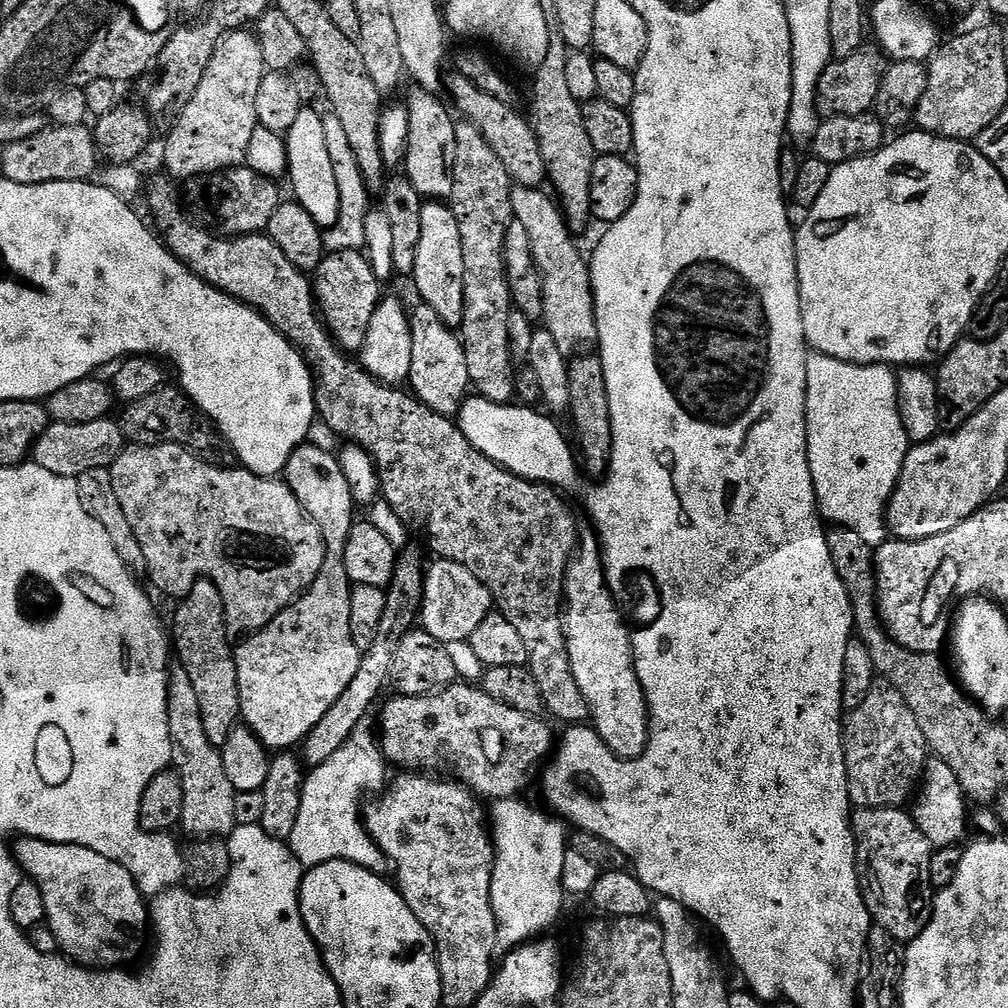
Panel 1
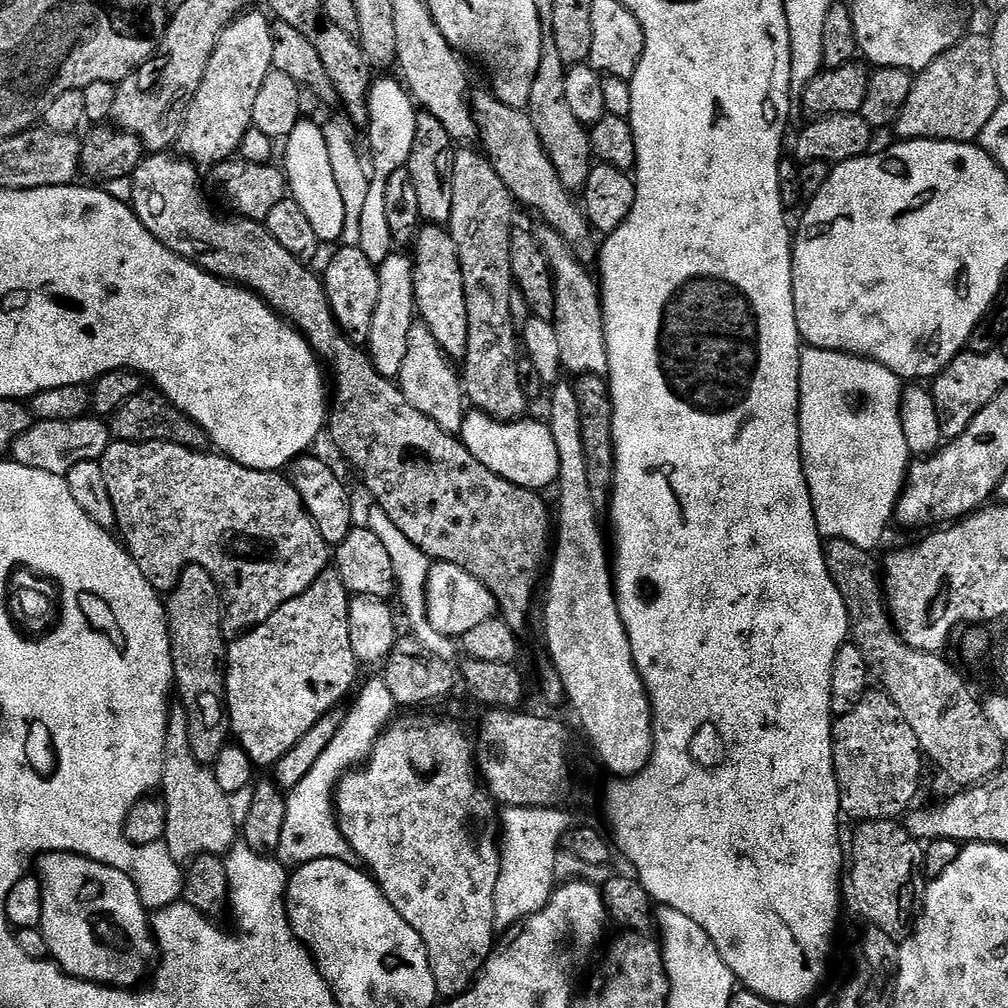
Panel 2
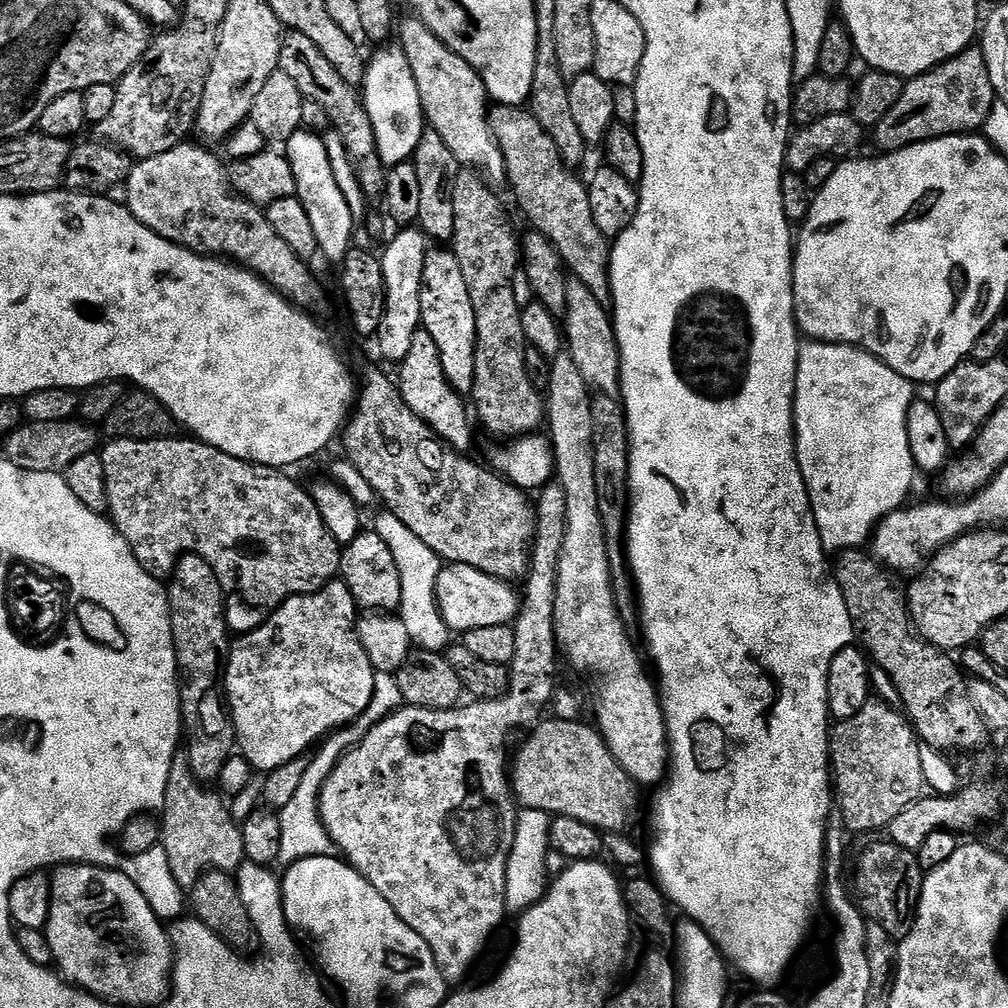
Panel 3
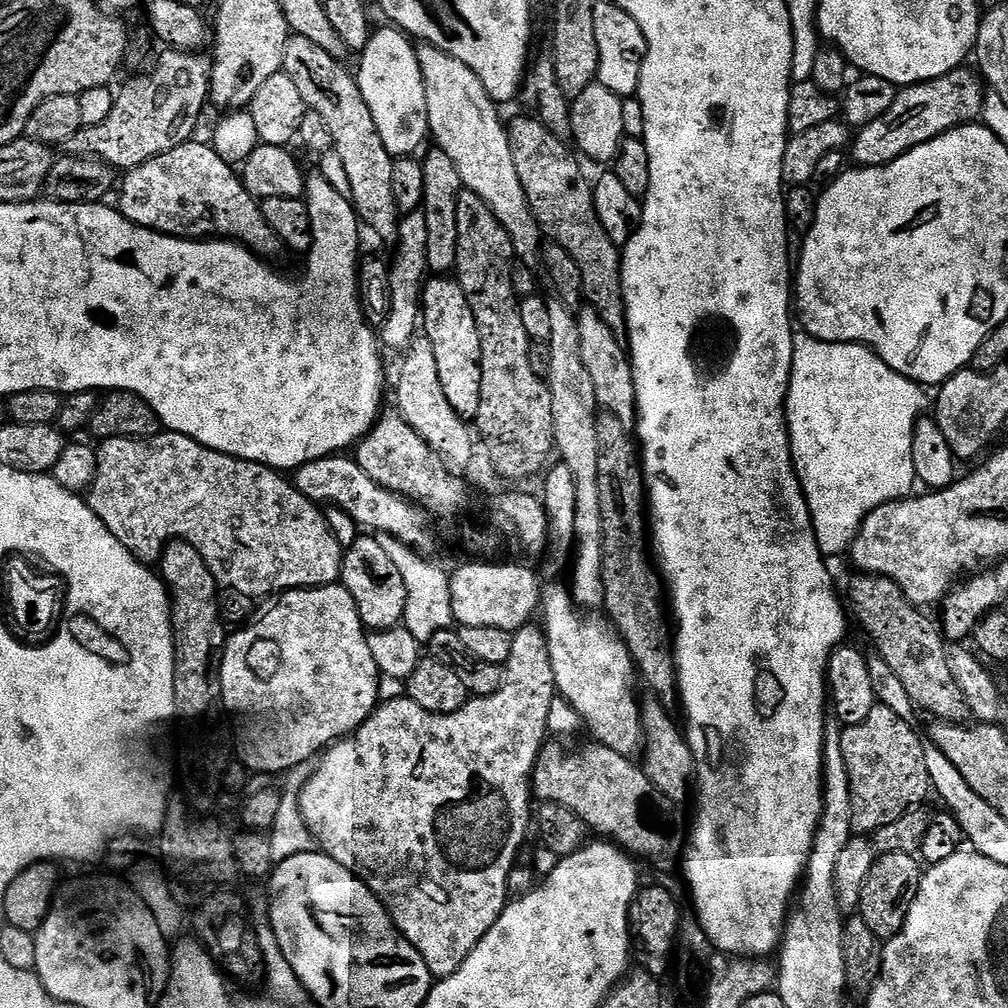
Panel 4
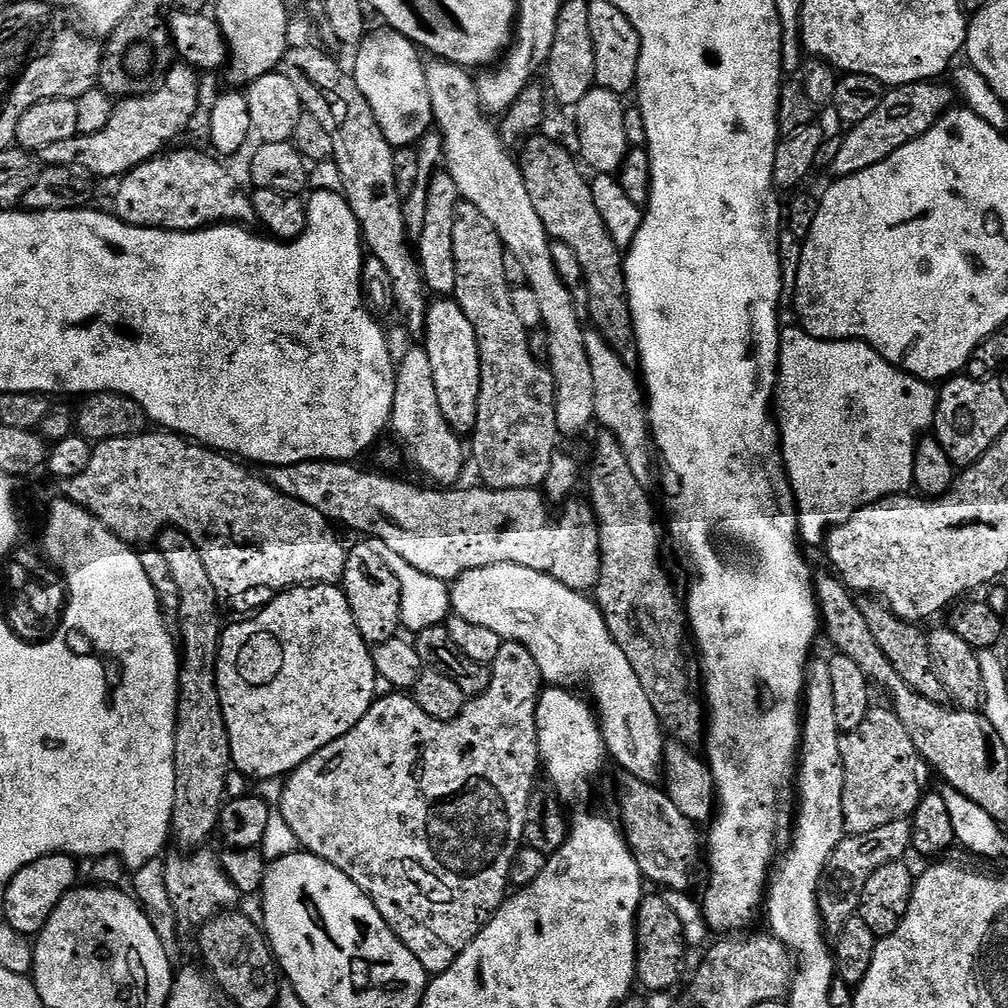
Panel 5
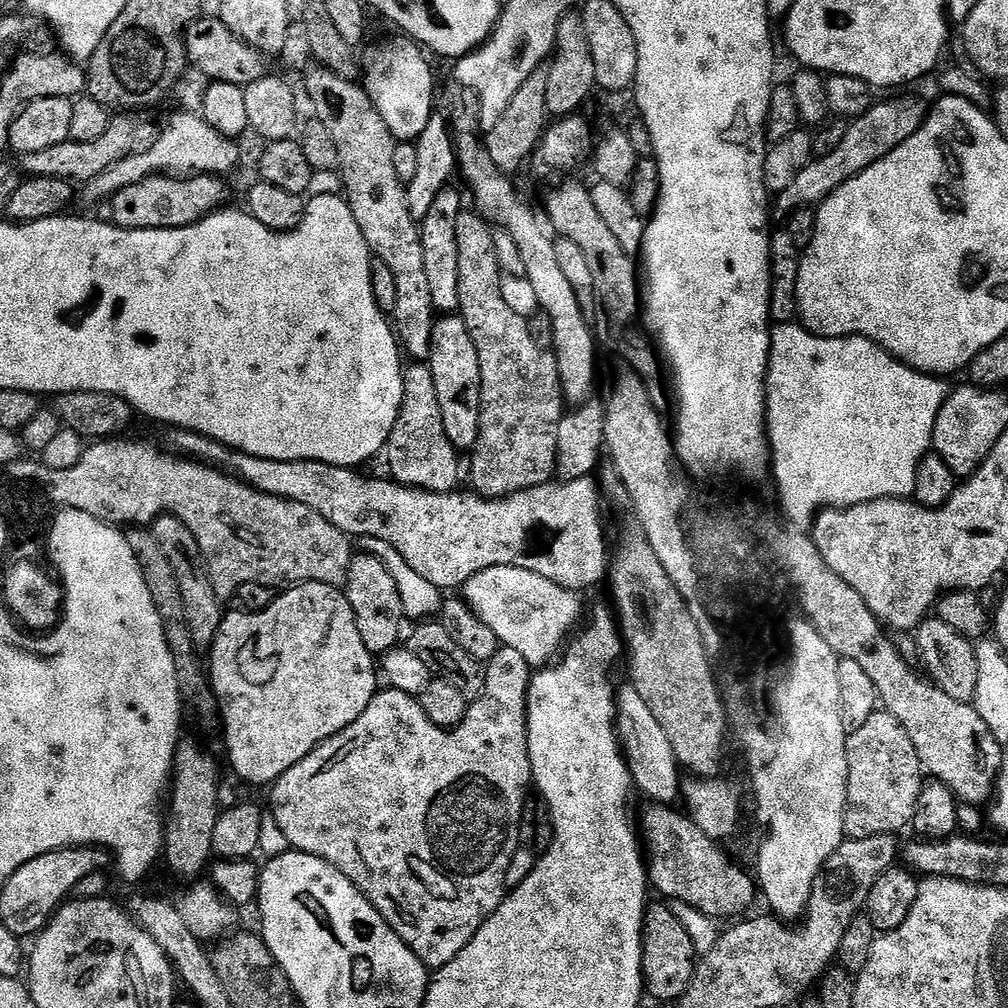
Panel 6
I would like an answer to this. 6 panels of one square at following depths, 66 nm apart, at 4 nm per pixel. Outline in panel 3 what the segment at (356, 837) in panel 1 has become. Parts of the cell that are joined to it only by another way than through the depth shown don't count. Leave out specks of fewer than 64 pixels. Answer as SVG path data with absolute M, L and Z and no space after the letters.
M377 672L374 678L374 698L370 698L370 706L353 724L341 728L329 735L315 749L316 757L311 757L306 766L306 774L302 774L302 782L298 785L298 791L294 799L285 808L279 809L280 829L282 830L282 844L280 846L281 865L287 866L315 856L336 856L336 844L328 836L324 829L324 823L320 821L320 791L330 778L330 774L336 769L337 762L343 758L354 745L360 741L380 720L386 719L391 712L397 712L404 704L402 690L398 690L398 682L391 672Z

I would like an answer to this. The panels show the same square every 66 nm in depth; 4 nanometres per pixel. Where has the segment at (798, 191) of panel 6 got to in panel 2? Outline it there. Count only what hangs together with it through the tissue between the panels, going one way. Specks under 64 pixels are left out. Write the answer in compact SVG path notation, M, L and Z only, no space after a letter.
M965 35L913 79L910 98L900 107L894 129L900 140L952 140L956 144L979 141L986 122L1002 103L994 74L992 41L987 35Z

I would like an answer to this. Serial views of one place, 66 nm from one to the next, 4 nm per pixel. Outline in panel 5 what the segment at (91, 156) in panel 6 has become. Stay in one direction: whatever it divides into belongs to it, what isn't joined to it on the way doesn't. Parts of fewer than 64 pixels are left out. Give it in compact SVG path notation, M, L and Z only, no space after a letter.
M173 63L171 70L165 74L160 87L155 92L150 92L147 96L123 97L113 107L110 122L106 122L106 130L85 136L78 134L66 142L53 142L38 154L39 163L50 168L70 168L89 177L101 176L104 180L110 179L111 176L122 178L127 172L133 172L138 165L156 159L169 147L167 144L171 140L178 139L191 126L192 119L200 108L200 79L202 79L201 73L189 64Z

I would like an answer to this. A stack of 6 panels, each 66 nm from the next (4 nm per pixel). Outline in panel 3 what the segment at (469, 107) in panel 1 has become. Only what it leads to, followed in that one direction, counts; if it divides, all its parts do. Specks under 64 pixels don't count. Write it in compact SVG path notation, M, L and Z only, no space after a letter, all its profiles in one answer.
M497 104L489 111L488 125L492 131L492 136L496 140L498 150L502 152L502 158L506 164L506 174L508 175L507 187L512 187L512 192L516 195L516 200L520 203L520 208L524 211L524 216L529 220L531 227L540 232L546 238L552 240L552 245L558 250L564 267L598 302L605 306L612 303L612 287L610 286L610 274L608 273L608 258L610 255L609 237L603 236L598 230L598 225L594 223L594 214L590 211L590 198L585 181L575 180L571 176L569 165L564 163L558 154L558 148L554 146L554 140L534 118L534 114L527 107L515 108Z

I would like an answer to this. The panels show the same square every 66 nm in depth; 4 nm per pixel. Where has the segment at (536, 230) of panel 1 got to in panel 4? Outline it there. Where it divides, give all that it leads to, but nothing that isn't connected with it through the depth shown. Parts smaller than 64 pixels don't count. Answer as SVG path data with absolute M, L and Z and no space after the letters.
M584 306L579 309L576 317L576 333L582 366L586 366L586 374L590 374L590 383L594 386L594 398L603 411L609 412L622 422L627 430L636 426L636 387L632 373L632 361L621 337L598 318L593 308Z

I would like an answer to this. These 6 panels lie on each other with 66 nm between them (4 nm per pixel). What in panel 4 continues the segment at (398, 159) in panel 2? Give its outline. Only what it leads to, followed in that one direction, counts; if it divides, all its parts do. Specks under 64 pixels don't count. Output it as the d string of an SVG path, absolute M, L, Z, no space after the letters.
M394 26L380 27L369 36L366 46L359 53L358 70L355 77L358 82L362 98L370 108L370 114L374 117L374 124L378 129L378 135L387 152L394 158L406 158L429 135L428 115L426 114L425 86L422 82L421 66L417 60L416 48L413 41L402 30Z

